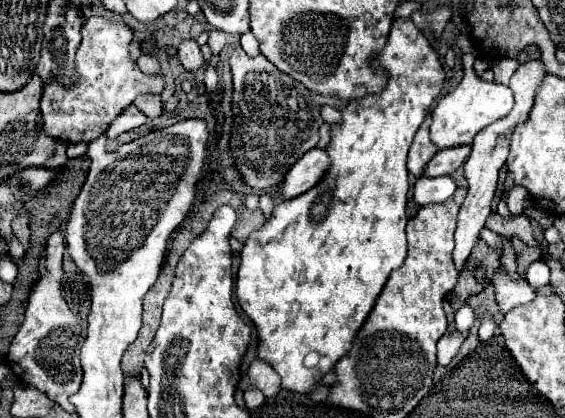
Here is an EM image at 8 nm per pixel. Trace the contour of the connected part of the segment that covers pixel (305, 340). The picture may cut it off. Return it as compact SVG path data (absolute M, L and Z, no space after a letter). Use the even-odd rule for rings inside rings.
M395 19L389 39L387 39L387 47L383 47L377 65L383 67L389 73L389 83L387 89L377 93L377 95L369 95L369 97L361 97L361 99L353 99L345 109L343 109L343 117L345 121L341 125L331 125L331 143L325 149L331 157L331 169L329 173L323 177L323 181L319 185L315 185L311 191L283 201L275 207L273 215L269 221L265 221L263 229L255 231L253 237L249 237L243 245L241 251L241 265L237 271L237 301L241 305L241 309L247 313L247 317L253 321L257 335L259 335L259 347L257 347L257 357L261 361L265 361L267 365L271 365L281 381L283 381L283 389L285 391L293 391L293 393L301 393L307 395L313 391L313 387L323 379L325 373L331 373L337 365L337 361L351 349L355 335L359 333L359 329L363 327L365 319L369 317L375 299L379 297L379 293L383 291L389 273L399 269L405 261L407 255L407 239L405 239L405 225L407 225L407 193L409 193L409 181L407 181L407 151L413 143L413 137L419 129L419 125L423 123L425 115L431 111L431 107L435 105L441 89L443 89L443 81L445 81L445 71L439 63L437 51L433 49L433 45L425 39L425 35L415 27L415 23L411 19Z

